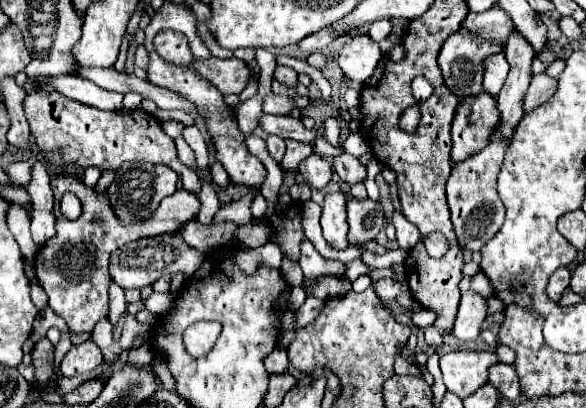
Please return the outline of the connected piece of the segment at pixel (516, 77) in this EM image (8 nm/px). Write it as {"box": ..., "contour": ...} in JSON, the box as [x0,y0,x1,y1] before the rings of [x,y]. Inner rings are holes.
{"box":[496,31,536,137],"contour":[[[516,31],[510,35],[504,53],[510,63],[510,73],[508,73],[506,83],[504,83],[502,91],[498,93],[496,101],[498,101],[498,109],[500,109],[500,121],[502,121],[500,127],[504,127],[502,135],[512,137],[516,125],[520,123],[520,119],[524,115],[522,99],[524,99],[528,83],[532,79],[530,63],[536,53],[534,53],[532,45],[524,37],[520,37]]]}

